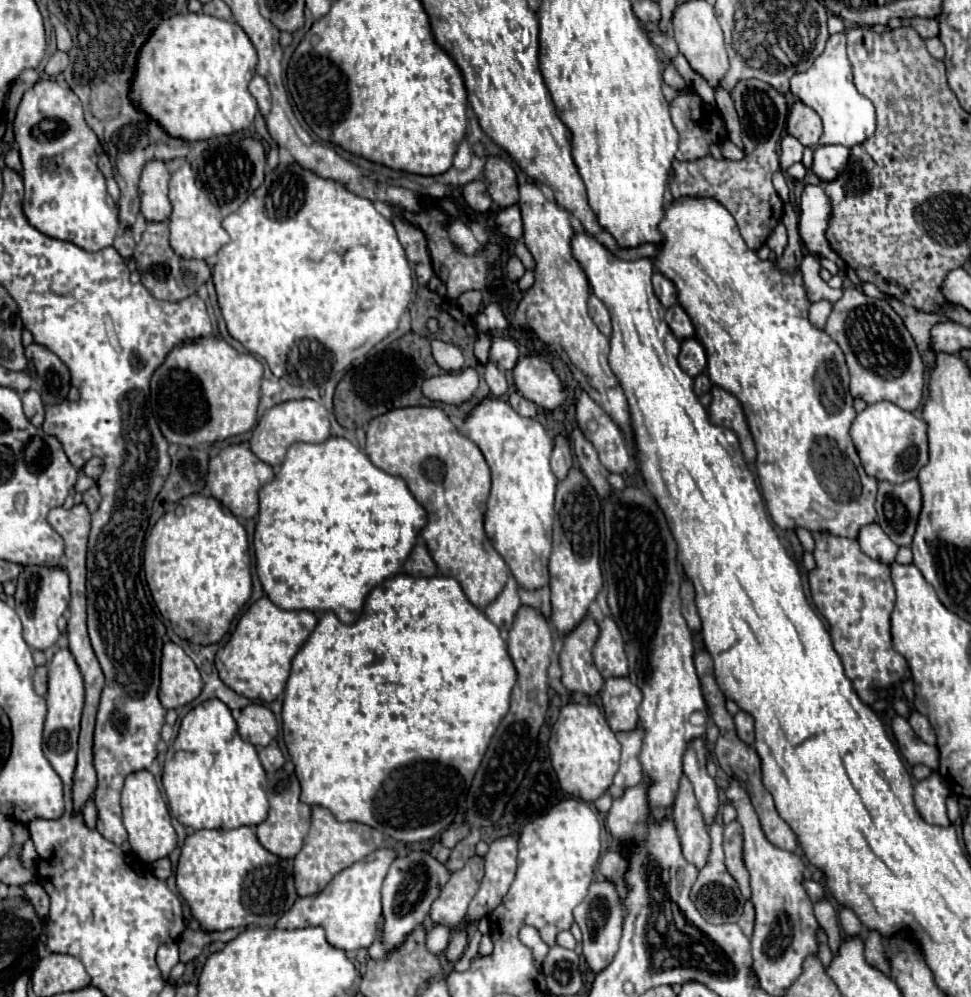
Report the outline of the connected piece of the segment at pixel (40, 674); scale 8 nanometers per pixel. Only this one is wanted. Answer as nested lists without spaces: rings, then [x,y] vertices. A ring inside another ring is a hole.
[[[44,665],[36,667],[36,673],[34,673],[34,691],[38,695],[46,695],[46,667]]]

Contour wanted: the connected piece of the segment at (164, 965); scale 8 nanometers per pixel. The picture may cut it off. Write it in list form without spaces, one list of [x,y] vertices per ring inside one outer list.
[[[168,943],[168,945],[162,945],[156,953],[156,961],[158,961],[158,967],[164,975],[164,981],[168,981],[168,975],[172,971],[172,967],[178,963],[178,947],[176,943]]]

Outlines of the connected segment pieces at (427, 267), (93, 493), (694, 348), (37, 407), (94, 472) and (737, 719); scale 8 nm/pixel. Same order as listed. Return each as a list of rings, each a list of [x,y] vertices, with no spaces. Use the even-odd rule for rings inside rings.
[[[418,263],[416,265],[416,279],[418,279],[418,283],[426,285],[432,275],[434,275],[434,271],[432,271],[432,265],[430,263]]]
[[[90,487],[88,491],[84,491],[84,503],[88,505],[88,509],[94,513],[100,505],[100,493],[98,493],[98,487]]]
[[[698,339],[682,341],[680,367],[682,367],[690,377],[696,377],[698,373],[702,373],[702,371],[706,369],[706,351],[704,351],[702,343],[698,343]]]
[[[28,389],[22,395],[22,405],[24,405],[24,413],[32,421],[32,425],[40,427],[42,421],[44,421],[44,405],[42,405],[40,395],[34,389]]]
[[[92,457],[92,459],[84,465],[84,473],[86,473],[88,477],[92,477],[92,479],[98,479],[100,473],[102,473],[102,459]]]
[[[738,711],[734,715],[734,723],[736,723],[736,733],[738,737],[746,743],[746,745],[752,745],[754,743],[754,721],[748,713],[744,711]]]

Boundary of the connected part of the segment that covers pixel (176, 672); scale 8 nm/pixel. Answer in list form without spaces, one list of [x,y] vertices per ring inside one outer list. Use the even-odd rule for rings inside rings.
[[[172,641],[164,645],[160,681],[160,703],[166,709],[192,703],[204,685],[194,661]]]

